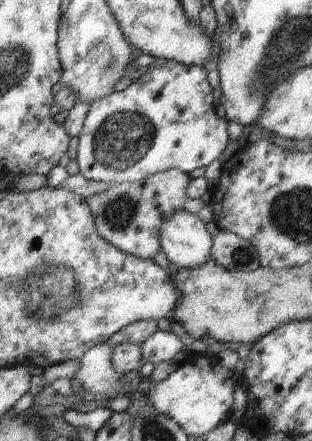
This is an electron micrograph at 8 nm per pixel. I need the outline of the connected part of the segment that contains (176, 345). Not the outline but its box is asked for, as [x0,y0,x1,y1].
[140,330,193,365]

